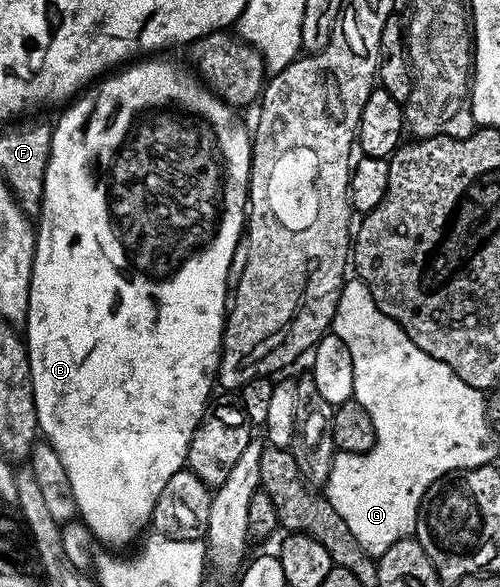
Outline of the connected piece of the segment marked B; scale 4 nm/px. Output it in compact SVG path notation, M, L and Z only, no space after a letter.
M141 59L141 60L138 60L138 61L137 61L137 62L136 62L136 63L129 63L129 64L126 64L126 65L125 65L125 66L124 66L124 67L121 67L121 68L118 68L118 69L117 69L117 70L116 70L116 71L113 71L113 72L110 72L110 73L109 73L109 74L108 74L108 75L105 75L105 76L102 76L102 77L101 77L101 78L100 78L100 80L98 80L98 81L97 81L97 82L96 82L96 84L94 84L94 85L93 85L93 86L92 86L92 87L89 87L89 88L86 88L86 89L85 89L85 90L84 90L84 92L82 92L82 93L81 93L81 94L80 94L80 95L78 95L78 96L76 96L76 97L74 97L74 98L72 98L72 100L70 100L70 101L69 101L69 102L68 102L68 104L66 104L66 105L65 105L65 106L64 106L64 108L62 108L62 109L61 109L61 110L60 110L60 112L61 112L61 111L62 111L62 113L61 113L61 118L59 118L59 119L58 119L58 121L57 121L57 125L56 125L56 121L55 121L55 124L54 124L54 125L53 125L53 126L52 126L52 130L53 130L53 134L52 134L52 135L51 135L51 151L50 151L50 152L49 152L49 162L48 162L48 163L47 163L47 171L46 171L46 172L45 172L45 174L44 174L44 175L43 175L43 195L42 195L42 196L41 196L41 212L40 212L40 214L39 214L39 216L38 216L38 217L37 217L37 218L36 218L36 221L35 221L35 236L36 236L36 238L37 238L37 242L36 242L36 243L35 243L35 247L34 247L34 248L33 248L33 266L32 266L32 267L31 267L31 295L30 295L30 296L29 296L29 298L28 298L28 299L27 299L27 315L26 315L26 316L25 316L25 319L24 319L24 322L23 322L23 336L24 336L24 339L25 339L25 350L27 350L27 351L28 351L28 353L29 353L29 366L30 366L30 367L31 367L31 379L32 379L32 380L33 380L33 398L34 398L34 399L35 399L35 407L36 407L36 408L37 408L37 424L38 424L38 426L39 426L39 429L40 429L40 432L41 432L41 433L42 433L42 434L43 434L43 437L44 437L44 440L45 440L45 441L46 441L46 442L47 442L47 444L49 444L49 446L50 446L50 447L51 447L51 448L52 448L52 449L53 449L53 450L55 450L55 452L57 452L57 454L58 454L58 455L59 455L59 459L63 459L63 468L64 468L64 469L65 469L65 470L66 470L66 471L67 471L67 475L68 475L68 476L69 476L69 478L71 478L71 491L72 491L72 492L73 492L73 494L74 494L74 495L75 495L75 503L76 503L76 504L77 504L77 512L78 512L78 514L79 514L79 517L80 517L80 520L82 520L82 521L84 521L84 522L85 522L85 526L87 526L87 528L89 528L89 530L90 530L90 531L92 531L92 533L93 533L93 535L94 535L94 538L96 538L96 540L97 540L97 541L98 541L98 542L100 542L100 544L101 544L101 541L102 541L102 543L103 543L103 544L105 544L105 547L117 547L117 546L113 546L113 545L129 545L129 544L131 544L131 543L132 543L132 541L133 541L133 540L135 540L135 539L136 539L136 537L137 537L137 536L139 536L139 537L138 537L138 538L140 538L140 537L141 537L141 536L142 536L142 533L141 533L141 528L143 528L143 527L144 527L144 525L145 525L145 528L146 528L146 526L148 526L148 525L149 525L149 524L150 524L150 521L151 521L151 518L152 518L152 515L153 515L153 508L154 508L154 507L155 507L155 503L156 503L156 502L157 502L157 500L158 500L158 499L159 499L159 494L161 494L161 493L162 493L162 492L163 492L163 487L167 487L167 479L171 479L171 475L175 475L175 474L176 474L176 473L178 473L178 472L179 472L179 470L181 470L181 469L183 469L183 468L186 468L186 465L187 465L187 462L188 462L188 460L189 460L189 444L190 444L190 443L191 443L191 439L192 439L192 438L193 438L193 436L194 436L194 435L195 435L195 431L196 431L196 430L197 430L197 424L198 424L198 423L199 423L199 422L201 422L201 417L202 417L202 416L203 416L203 414L204 414L204 413L205 413L205 411L206 411L206 408L207 408L207 406L208 406L208 405L209 405L209 404L210 404L210 401L211 401L211 396L210 396L210 397L209 397L209 392L211 392L211 391L212 391L212 389L213 389L213 385L214 385L214 389L215 389L215 382L216 382L216 381L217 381L217 368L218 368L218 367L219 367L219 363L220 363L220 362L221 362L221 354L220 354L220 352L221 352L221 340L222 340L222 339L223 339L223 331L224 331L224 330L225 330L225 318L226 318L226 316L227 316L227 302L228 302L228 301L229 301L229 300L230 300L230 297L231 297L231 286L230 286L230 283L229 283L229 268L230 268L230 267L231 267L231 259L232 259L232 258L233 258L233 256L234 256L234 255L235 255L235 251L236 251L236 250L237 250L237 248L239 248L239 246L240 246L240 245L241 245L241 244L242 244L242 241L243 241L243 234L244 234L244 233L245 233L245 232L246 232L246 229L247 229L247 206L248 206L248 204L249 204L249 168L250 168L250 167L251 167L251 163L252 163L252 162L253 162L253 146L252 146L252 144L251 144L251 133L250 133L250 130L249 130L249 129L248 129L248 128L247 128L247 129L246 129L246 130L245 130L245 125L244 125L244 123L243 123L243 122L241 122L241 121L240 121L240 119L239 119L239 118L237 118L237 113L238 113L238 110L237 110L237 109L236 109L236 108L234 108L234 106L231 106L231 105L229 105L229 104L228 104L228 103L226 103L226 102L225 102L225 101L222 101L222 100L221 100L221 98L220 98L220 97L218 97L218 96L217 96L217 94L216 94L216 93L214 93L214 92L213 92L213 90L212 90L212 89L210 89L210 88L209 88L209 86L208 86L208 85L206 85L206 84L205 84L205 82L204 82L204 81L202 81L202 80L201 80L201 78L200 78L200 77L198 77L198 76L197 76L197 74L196 74L196 72L194 72L194 70L193 70L193 69L192 69L192 68L190 68L190 66L189 66L189 65L188 65L188 64L185 64L185 63L182 63L182 65L180 65L180 63L179 63L179 62L177 62L177 61L157 61L157 60L161 60L161 59Z

